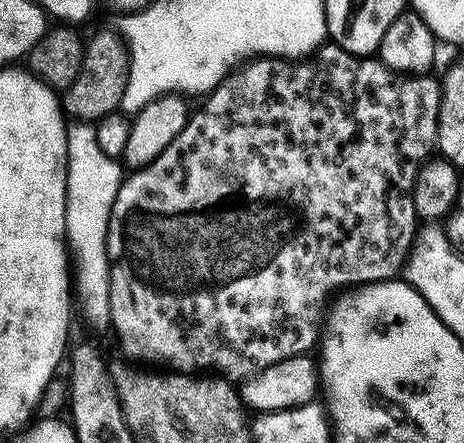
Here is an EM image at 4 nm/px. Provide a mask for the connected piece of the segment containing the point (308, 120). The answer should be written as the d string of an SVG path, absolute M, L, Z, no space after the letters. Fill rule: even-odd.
M333 42L321 45L313 54L305 58L283 58L278 55L262 54L249 62L243 63L237 70L231 71L209 93L210 96L202 104L199 112L195 111L187 120L184 130L172 138L172 142L156 157L150 164L131 171L123 179L120 190L116 194L114 205L111 207L109 234L106 237L106 251L109 253L109 283L110 283L110 319L112 326L118 330L123 342L130 347L136 356L143 356L146 360L159 360L159 365L169 366L171 369L181 372L193 370L215 370L225 374L227 377L242 375L243 378L257 373L263 368L271 368L281 360L292 360L301 357L310 347L317 345L320 340L318 336L318 315L326 308L326 299L333 294L337 288L350 288L353 284L358 286L371 286L395 279L407 267L412 256L412 249L416 244L416 237L420 231L420 217L414 205L414 185L418 178L418 167L423 162L429 161L435 155L438 147L438 115L442 106L443 85L434 76L420 76L424 74L407 74L402 70L395 70L389 64L373 55L354 56L348 50Z

